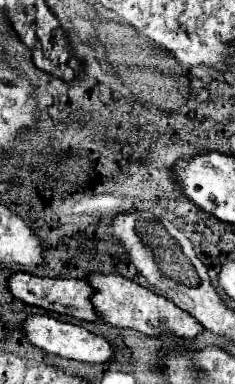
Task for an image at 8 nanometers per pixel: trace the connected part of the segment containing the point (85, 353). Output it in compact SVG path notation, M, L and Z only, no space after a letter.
M46 314L30 316L24 322L24 334L34 346L44 348L46 352L62 356L62 358L72 358L72 360L88 362L88 364L106 364L106 362L112 362L112 358L114 358L114 348L106 338L100 338L82 326L76 326L70 322L60 322L56 318L46 316Z

